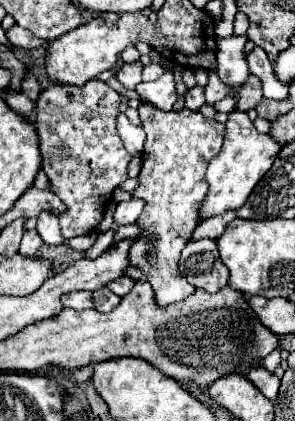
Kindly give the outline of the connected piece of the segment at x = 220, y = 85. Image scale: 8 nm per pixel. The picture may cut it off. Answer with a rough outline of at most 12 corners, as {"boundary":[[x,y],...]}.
{"boundary":[[209,71],[205,87],[207,103],[213,105],[229,95],[231,89]]}

